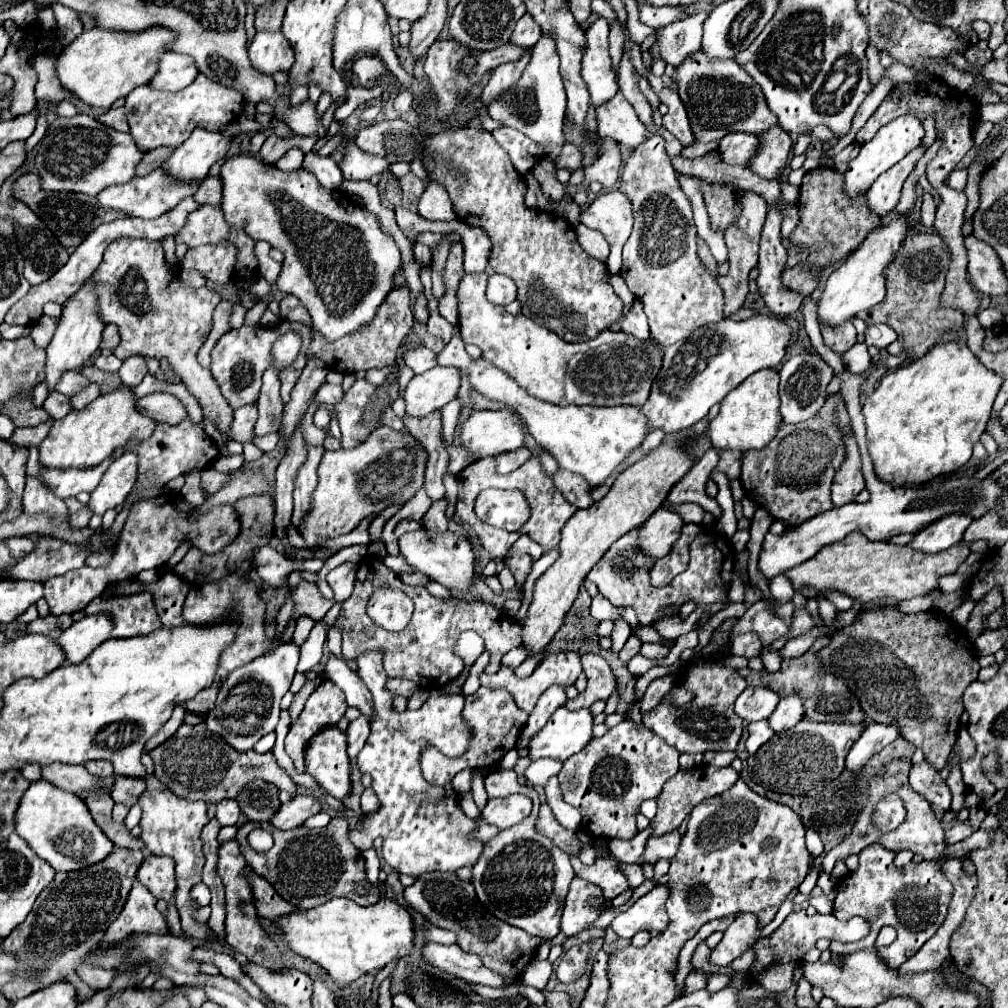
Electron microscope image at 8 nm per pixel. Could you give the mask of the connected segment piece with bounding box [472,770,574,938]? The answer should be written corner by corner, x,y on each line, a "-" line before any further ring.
492,770
486,776
488,798
500,798
510,794
526,794
532,798
532,814
520,824
502,830
490,842
484,844
484,854
472,870
472,884
476,888
478,900
500,920
526,930
538,938
552,938
560,932
560,918
568,886
574,878
568,854
554,846
554,842
536,830
540,798
534,788
522,786
516,780
514,770

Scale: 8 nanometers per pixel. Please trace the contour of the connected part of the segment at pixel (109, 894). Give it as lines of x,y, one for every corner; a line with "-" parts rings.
114,848
112,854
108,854
102,862
96,862
88,868
56,872
54,880
36,898
28,918
4,938
4,948
12,950
20,958
20,970
14,982
4,986
2,994
18,1000
42,990
44,986
50,986
56,982
56,978
68,978
68,982
80,990
80,996
84,996
86,990
92,990
80,982
74,968
84,960
88,950
98,946
108,926
118,918
128,890
132,888
130,878
136,876
142,860
144,854
140,850

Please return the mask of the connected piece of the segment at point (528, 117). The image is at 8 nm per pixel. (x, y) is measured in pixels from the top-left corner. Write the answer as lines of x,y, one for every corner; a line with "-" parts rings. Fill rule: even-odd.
542,34
540,42
536,42
532,50
532,60
526,66
522,78
518,84
500,98
500,102
492,102
488,106
488,114
494,120
504,122
510,128
520,130
528,138
532,138
538,144
548,144
548,158
554,160
556,154
560,154
562,142
562,124
564,124
564,112
566,112
566,92
560,78
560,56
556,52
556,44
552,36

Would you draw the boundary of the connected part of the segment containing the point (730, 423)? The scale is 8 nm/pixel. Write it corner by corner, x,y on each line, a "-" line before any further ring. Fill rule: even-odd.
760,370
752,374
748,382
742,382
732,394
724,398
720,404
718,416
708,426
708,436
712,446
718,450
762,450
778,432
782,424
780,418
780,398
778,398
778,372
776,370

